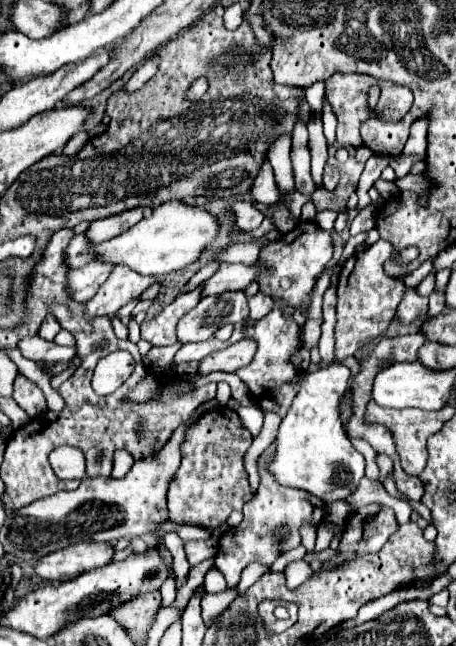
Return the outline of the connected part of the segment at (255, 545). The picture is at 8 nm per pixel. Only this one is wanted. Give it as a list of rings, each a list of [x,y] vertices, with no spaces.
[[[272,442],[257,460],[261,482],[259,482],[259,490],[253,496],[253,500],[249,500],[243,506],[243,522],[239,524],[239,528],[231,528],[219,540],[215,568],[221,570],[221,574],[225,576],[227,588],[237,586],[239,574],[247,564],[261,562],[265,566],[271,566],[275,562],[275,558],[279,558],[283,552],[301,546],[299,530],[307,524],[319,526],[325,518],[325,504],[317,496],[313,496],[301,488],[289,488],[289,486],[279,484],[273,478],[273,474],[267,470],[269,463],[274,458],[275,450],[275,443]]]

